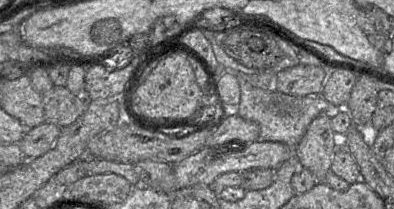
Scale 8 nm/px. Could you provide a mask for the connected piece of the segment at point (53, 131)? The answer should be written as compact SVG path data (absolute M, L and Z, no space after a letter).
M48 122L27 129L19 142L20 149L26 160L32 160L47 153L55 144L60 133L61 128Z

